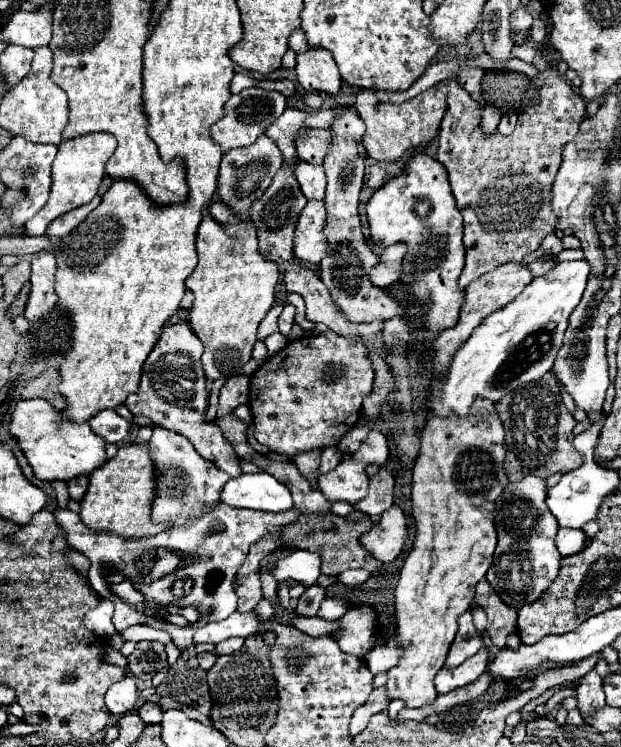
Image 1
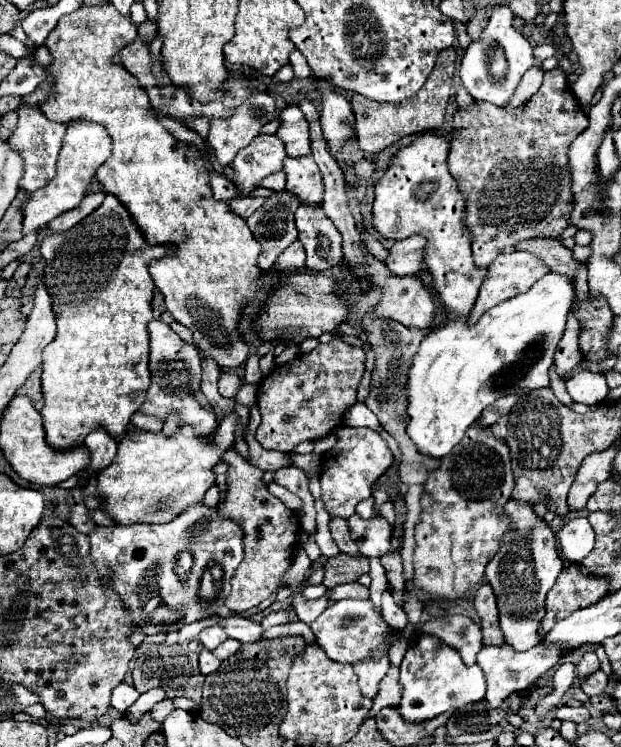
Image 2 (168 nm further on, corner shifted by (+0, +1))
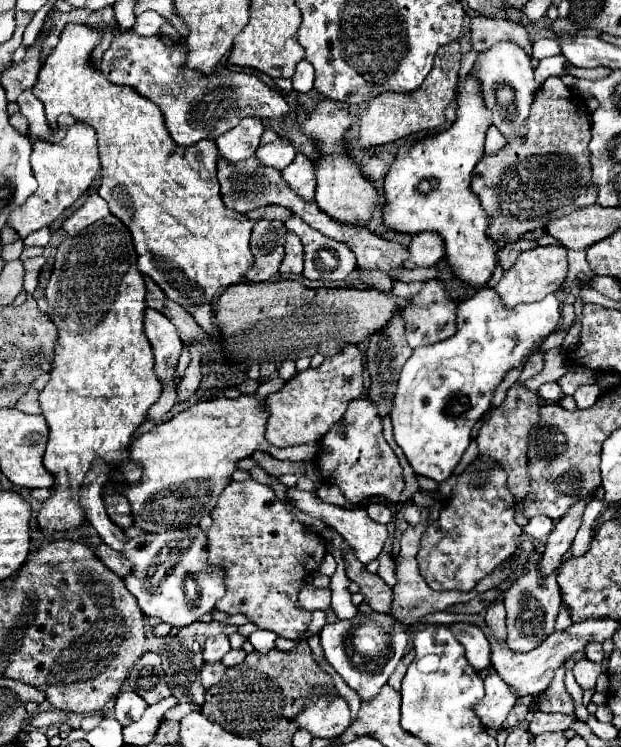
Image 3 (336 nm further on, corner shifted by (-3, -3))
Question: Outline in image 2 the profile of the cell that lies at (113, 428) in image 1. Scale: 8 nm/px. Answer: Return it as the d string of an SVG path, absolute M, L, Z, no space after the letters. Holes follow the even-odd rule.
M95 428L95 432L91 432L85 438L85 446L91 452L91 464L89 464L89 472L93 470L101 470L105 466L109 466L117 454L117 440L103 428Z

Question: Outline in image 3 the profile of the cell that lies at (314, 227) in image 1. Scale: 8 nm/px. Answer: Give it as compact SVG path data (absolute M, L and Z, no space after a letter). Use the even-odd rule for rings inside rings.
M292 216L286 222L286 228L294 232L304 246L304 278L344 280L350 272L358 268L356 256L346 244L320 234L318 230L310 228L302 218Z

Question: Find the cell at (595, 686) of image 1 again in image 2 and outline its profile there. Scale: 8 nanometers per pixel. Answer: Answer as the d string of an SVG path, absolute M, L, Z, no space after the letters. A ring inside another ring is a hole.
M585 652L585 656L577 664L577 676L579 678L587 678L587 676L591 676L597 670L599 670L599 660L597 660L595 652Z

